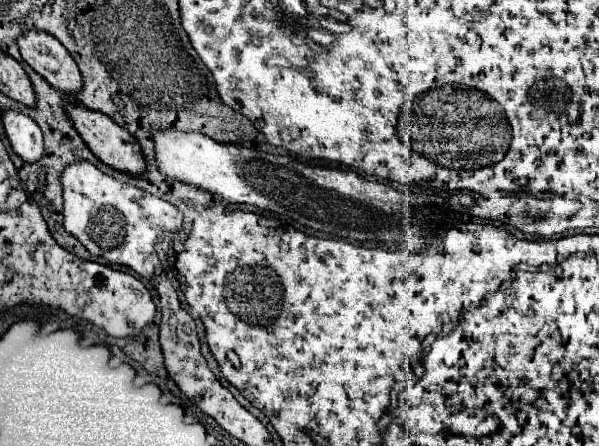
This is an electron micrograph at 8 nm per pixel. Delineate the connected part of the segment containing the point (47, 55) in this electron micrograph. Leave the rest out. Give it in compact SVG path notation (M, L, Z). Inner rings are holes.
M23 34L19 38L19 50L23 60L31 62L31 68L59 92L75 94L83 90L83 76L75 66L75 60L51 34Z

